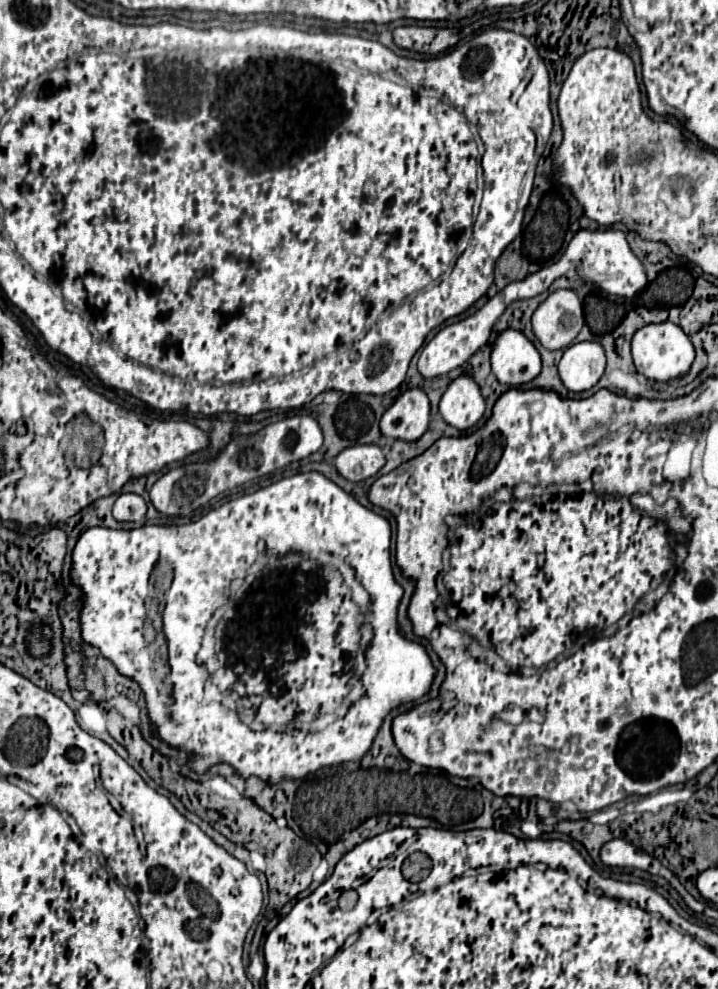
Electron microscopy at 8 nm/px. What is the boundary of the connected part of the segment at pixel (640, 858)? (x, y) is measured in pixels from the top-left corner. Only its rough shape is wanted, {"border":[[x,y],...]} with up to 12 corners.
{"border":[[610,839],[600,859],[652,873],[652,857],[626,839]]}

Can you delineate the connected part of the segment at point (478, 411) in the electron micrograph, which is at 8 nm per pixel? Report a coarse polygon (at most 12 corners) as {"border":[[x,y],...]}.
{"border":[[470,375],[456,377],[438,407],[460,431],[478,423],[486,403]]}

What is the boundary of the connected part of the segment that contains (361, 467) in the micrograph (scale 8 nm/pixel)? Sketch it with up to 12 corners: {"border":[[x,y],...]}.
{"border":[[378,445],[346,447],[334,465],[344,479],[362,481],[386,463]]}

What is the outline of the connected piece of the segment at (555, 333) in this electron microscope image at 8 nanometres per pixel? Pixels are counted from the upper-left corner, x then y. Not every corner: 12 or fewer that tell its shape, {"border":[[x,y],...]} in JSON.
{"border":[[572,289],[550,293],[532,315],[546,349],[564,349],[584,325]]}

